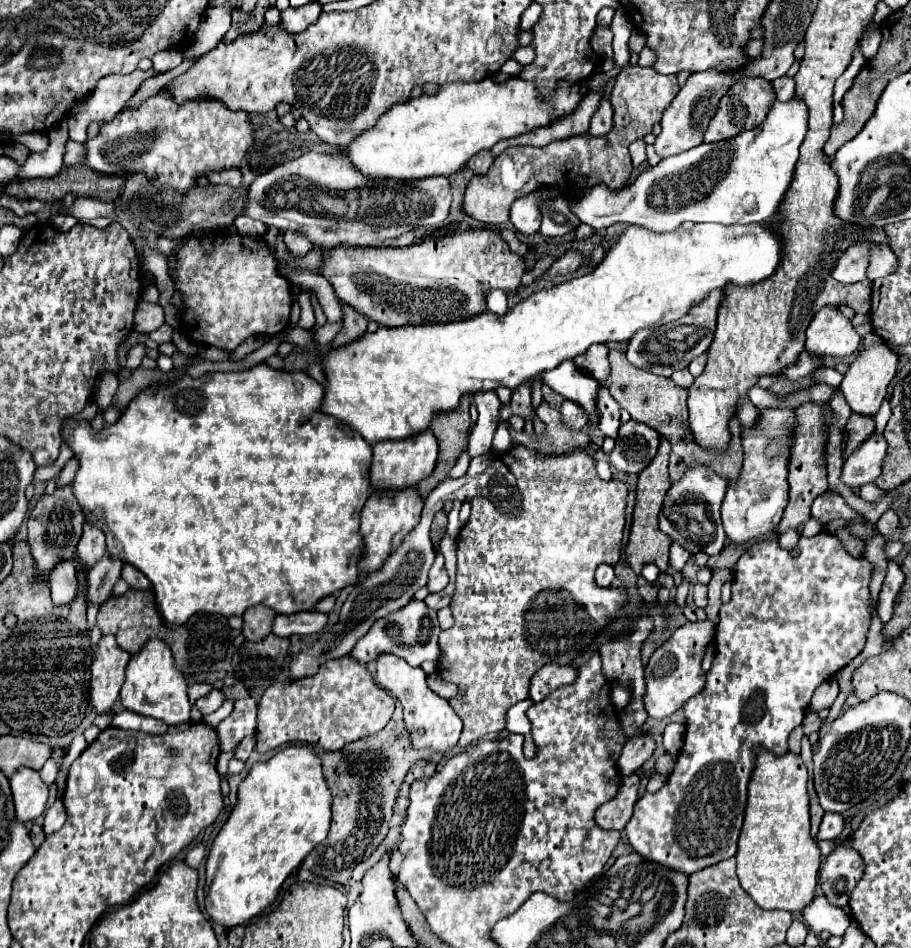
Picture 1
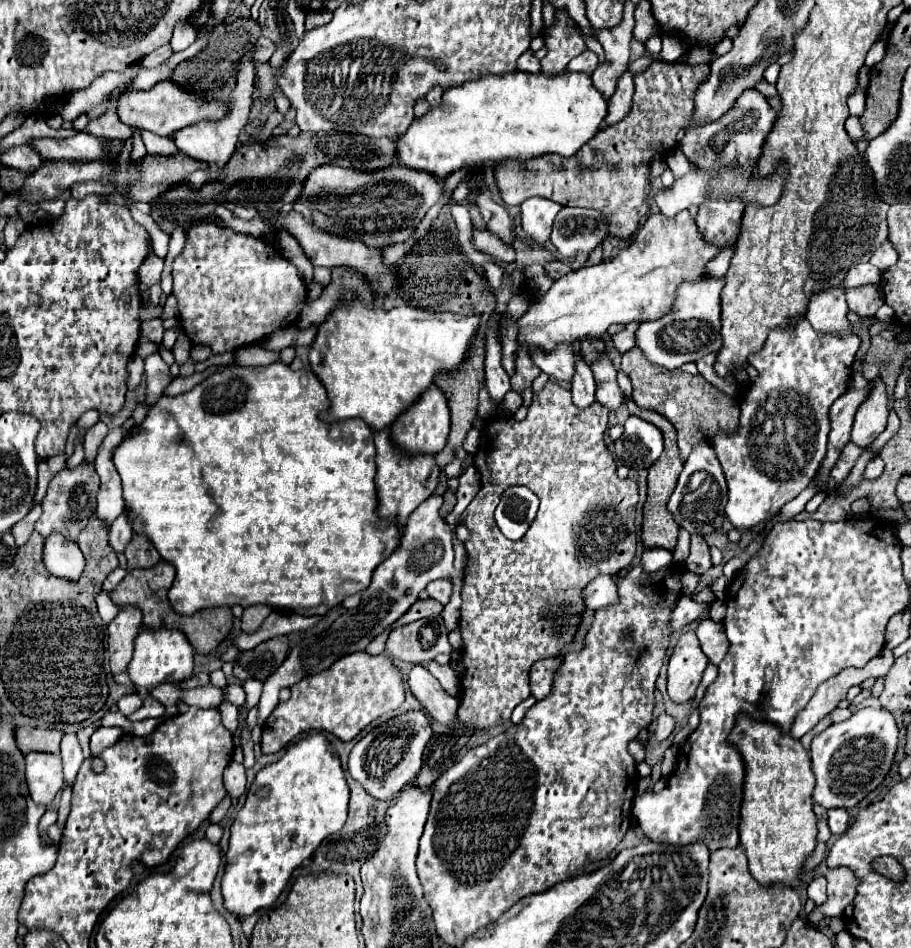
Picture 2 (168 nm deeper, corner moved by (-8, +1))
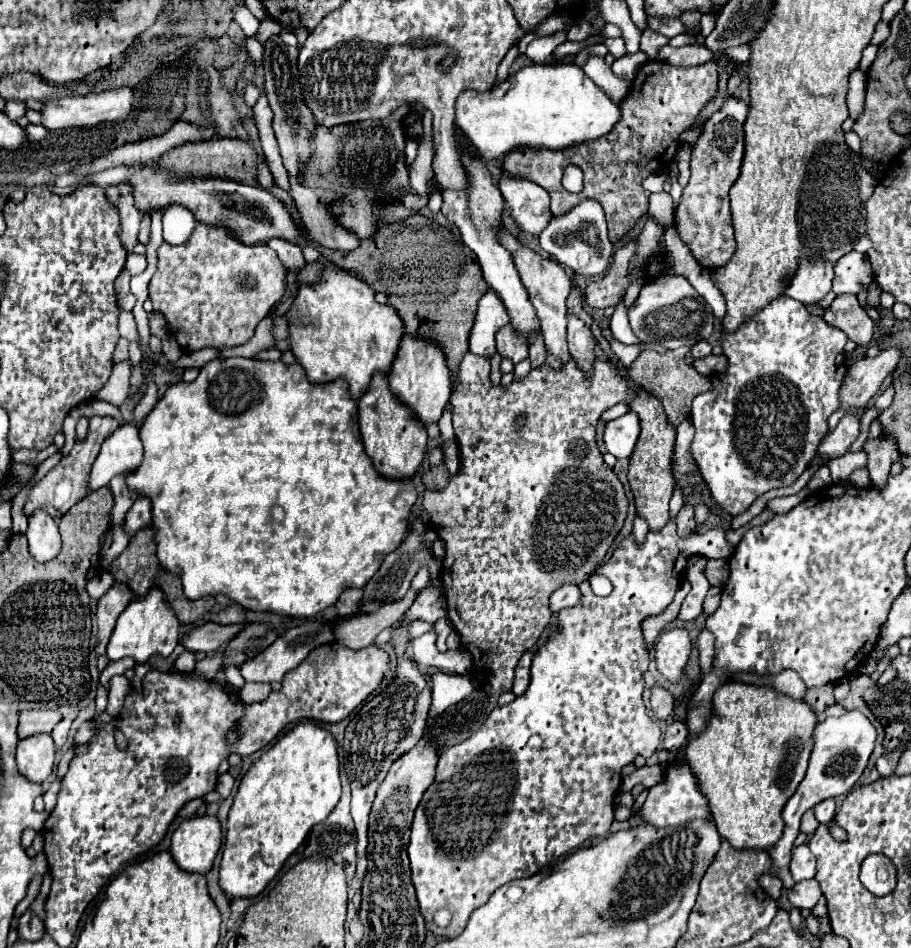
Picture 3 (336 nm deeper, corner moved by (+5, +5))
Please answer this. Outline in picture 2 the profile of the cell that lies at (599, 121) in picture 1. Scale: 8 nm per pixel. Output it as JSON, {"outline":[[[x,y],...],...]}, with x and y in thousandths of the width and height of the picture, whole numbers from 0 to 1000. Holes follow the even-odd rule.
{"outline":[[[687,75],[676,90],[674,100],[667,107],[667,132],[678,130],[678,126],[685,126],[685,121],[692,117],[694,111],[694,98],[696,98],[696,81],[692,75]]]}

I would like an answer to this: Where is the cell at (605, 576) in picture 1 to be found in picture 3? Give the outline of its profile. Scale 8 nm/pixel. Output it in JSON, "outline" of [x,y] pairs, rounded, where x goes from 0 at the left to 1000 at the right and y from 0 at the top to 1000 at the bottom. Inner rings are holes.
{"outline":[[[616,617],[607,628],[605,628],[605,645],[611,647],[620,640],[633,638],[638,632],[638,623],[633,617]]]}

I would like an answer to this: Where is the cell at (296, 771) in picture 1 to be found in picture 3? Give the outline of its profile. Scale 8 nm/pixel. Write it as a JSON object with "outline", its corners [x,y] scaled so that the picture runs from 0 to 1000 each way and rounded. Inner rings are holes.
{"outline":[[[335,761],[317,769],[293,794],[289,794],[276,811],[267,818],[256,849],[249,862],[247,896],[240,915],[240,934],[251,948],[273,948],[282,946],[293,931],[304,923],[311,908],[324,900],[324,896],[335,887],[337,879],[355,868],[374,841],[372,822],[372,801],[370,784],[361,771]]]}

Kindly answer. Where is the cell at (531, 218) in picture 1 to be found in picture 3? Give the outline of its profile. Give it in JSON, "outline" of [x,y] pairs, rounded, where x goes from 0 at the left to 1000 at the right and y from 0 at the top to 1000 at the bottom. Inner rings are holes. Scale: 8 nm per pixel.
{"outline":[[[550,185],[548,201],[552,204],[557,220],[572,244],[592,248],[600,239],[607,227],[603,220],[603,204],[596,197],[578,189],[554,189],[554,185]]]}

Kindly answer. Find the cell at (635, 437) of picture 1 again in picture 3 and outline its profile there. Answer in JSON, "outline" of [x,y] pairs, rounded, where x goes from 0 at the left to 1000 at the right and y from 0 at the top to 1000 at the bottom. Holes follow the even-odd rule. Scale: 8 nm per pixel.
{"outline":[[[695,434],[664,448],[666,478],[675,480],[677,484],[690,484],[699,463],[701,463],[701,440]]]}

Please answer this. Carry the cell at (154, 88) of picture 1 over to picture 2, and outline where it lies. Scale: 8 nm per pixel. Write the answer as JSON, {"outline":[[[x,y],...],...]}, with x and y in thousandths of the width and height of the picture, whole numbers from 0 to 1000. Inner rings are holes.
{"outline":[[[144,134],[147,141],[147,150],[145,164],[143,164],[143,170],[154,170],[154,168],[158,168],[160,166],[160,155],[155,146],[156,136],[151,136],[151,134]]]}

